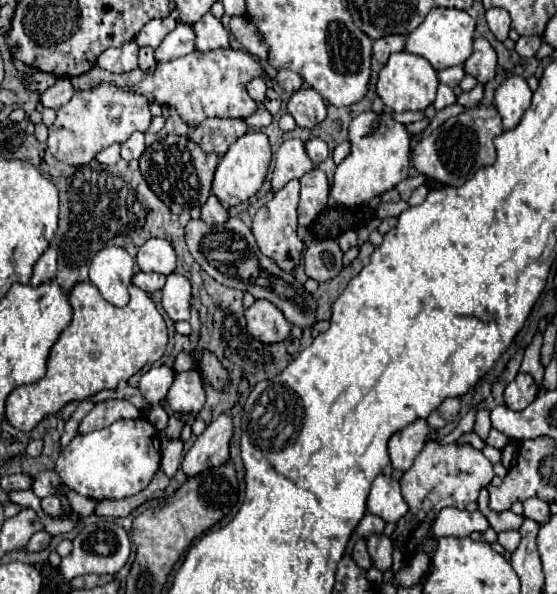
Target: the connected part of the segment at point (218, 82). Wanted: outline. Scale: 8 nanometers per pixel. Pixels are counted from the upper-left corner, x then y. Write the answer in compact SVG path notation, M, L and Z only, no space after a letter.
M216 49L208 53L194 51L192 55L184 55L180 59L158 63L154 73L146 73L142 69L134 69L130 73L112 75L98 65L86 73L72 77L71 81L76 90L90 90L96 87L100 81L116 83L118 87L132 87L134 91L140 91L152 99L152 103L162 103L176 107L180 117L188 125L200 125L204 119L220 117L220 119L246 119L256 111L256 101L248 95L246 85L254 77L268 77L268 73L262 69L262 65L246 51L234 51L234 49Z

